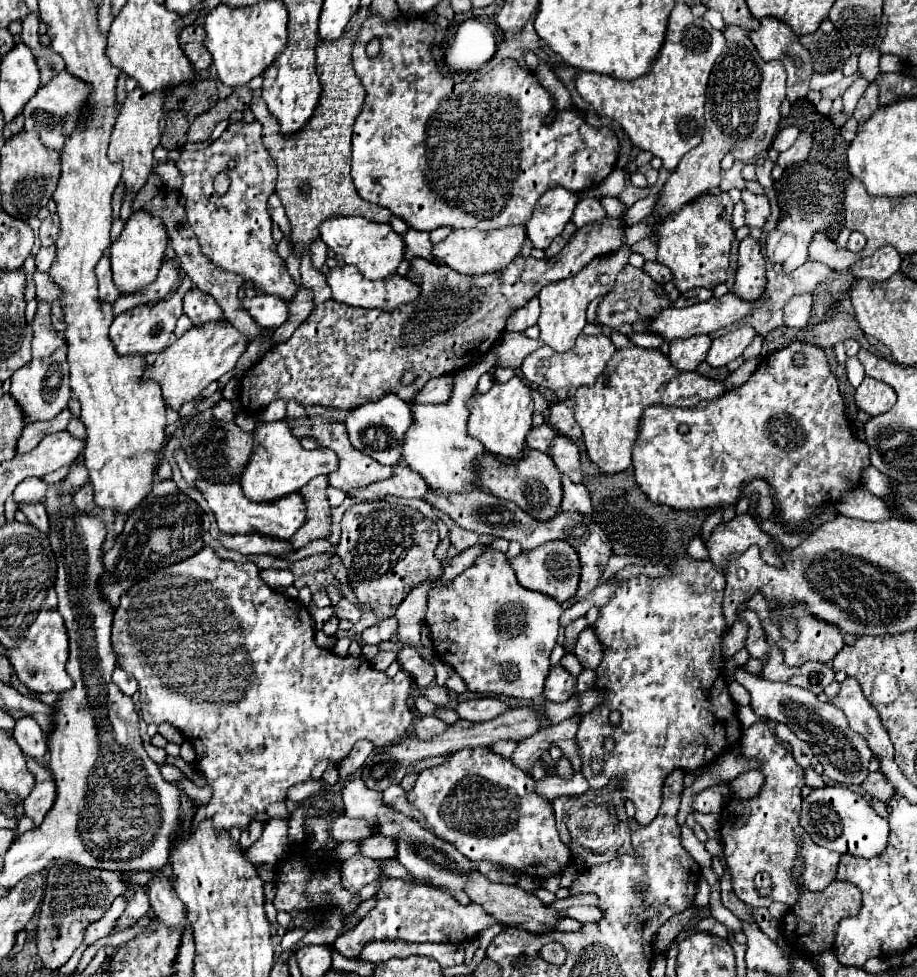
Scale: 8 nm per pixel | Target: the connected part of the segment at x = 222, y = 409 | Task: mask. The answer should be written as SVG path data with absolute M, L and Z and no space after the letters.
M223 399L223 401L219 401L219 405L213 409L213 415L217 417L217 419L221 419L221 421L235 421L235 409L233 409L233 401L227 401L227 399Z

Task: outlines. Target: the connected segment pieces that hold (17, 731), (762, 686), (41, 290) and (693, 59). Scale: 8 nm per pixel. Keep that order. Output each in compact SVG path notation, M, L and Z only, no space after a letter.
M19 717L15 721L13 737L25 755L39 759L47 751L47 735L39 729L33 717Z
M737 667L735 671L735 681L742 685L751 693L751 707L755 715L771 719L771 721L781 721L785 723L799 739L807 741L817 755L819 763L825 769L825 775L845 787L859 785L867 777L867 767L871 761L871 751L867 749L867 743L849 729L845 713L837 709L831 703L821 703L817 697L801 687L793 687L787 683L773 683L759 677L759 675L749 675L743 667Z
M35 273L33 275L33 281L35 281L35 287L37 287L37 297L39 299L45 299L45 301L57 301L61 299L61 289L55 289L53 285L53 279L49 277L49 273Z
M685 3L673 7L667 27L663 49L647 77L615 81L615 77L603 77L601 73L579 73L575 85L599 117L617 121L635 147L653 153L663 161L667 171L673 171L681 157L701 141L705 89L713 63L723 51L725 37L703 17L695 17Z

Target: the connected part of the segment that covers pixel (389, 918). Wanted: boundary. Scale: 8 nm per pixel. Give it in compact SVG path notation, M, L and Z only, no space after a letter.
M381 877L381 887L377 891L377 905L351 929L343 931L335 939L335 949L351 959L361 961L359 953L365 945L375 941L415 941L415 943L453 943L459 945L463 941L475 939L485 927L499 923L493 915L485 913L481 905L463 907L457 899L447 897L447 893L439 893L427 885L413 885L411 881Z

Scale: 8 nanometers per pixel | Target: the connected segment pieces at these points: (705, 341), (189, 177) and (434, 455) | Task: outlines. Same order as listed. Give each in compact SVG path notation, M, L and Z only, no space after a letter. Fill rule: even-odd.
M693 335L689 339L673 339L669 343L671 365L679 371L695 371L711 347L709 335Z
M259 121L231 123L209 147L201 151L183 151L175 165L183 177L181 193L187 199L187 221L199 239L203 255L215 267L251 281L263 295L273 295L285 301L293 299L297 295L297 285L289 275L285 261L279 257L277 243L271 237L267 199L275 191L277 167L263 147ZM231 159L235 159L237 165L229 171L227 161ZM223 171L229 175L231 185L225 195L217 195L213 179Z
M487 353L473 365L467 365L465 369L455 373L455 383L449 395L449 401L437 403L437 405L415 405L411 407L411 413L415 415L415 429L407 433L403 443L403 457L405 463L417 471L429 485L431 491L443 493L443 495L455 495L455 493L467 493L473 489L479 489L479 457L487 455L483 445L479 441L471 439L467 435L467 417L469 407L467 401L473 397L473 391L477 387L477 381L483 373L493 369L495 355Z

